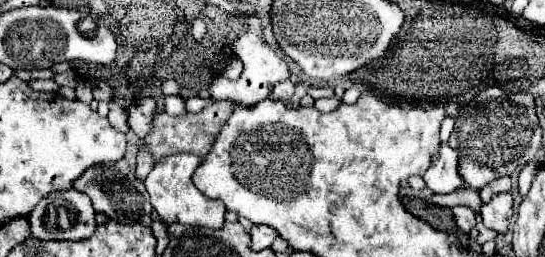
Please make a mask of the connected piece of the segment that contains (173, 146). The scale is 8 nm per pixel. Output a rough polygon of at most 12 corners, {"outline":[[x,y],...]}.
{"outline":[[235,103],[199,113],[159,113],[139,143],[155,159],[181,151],[205,157]]}

